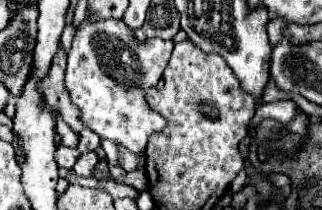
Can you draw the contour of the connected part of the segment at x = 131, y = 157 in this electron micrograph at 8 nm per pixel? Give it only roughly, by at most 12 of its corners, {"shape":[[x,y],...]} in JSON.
{"shape":[[118,146],[119,166],[126,172],[145,166],[145,156]]}

